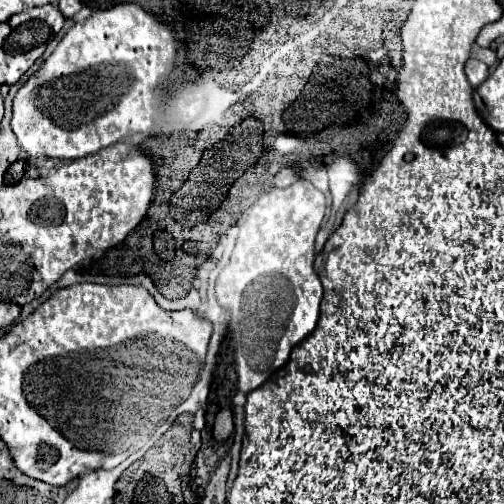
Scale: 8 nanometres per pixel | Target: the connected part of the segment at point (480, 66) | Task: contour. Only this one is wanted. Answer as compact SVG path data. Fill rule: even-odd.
M469 58L465 65L465 73L470 84L476 88L488 77L489 68L485 63Z

